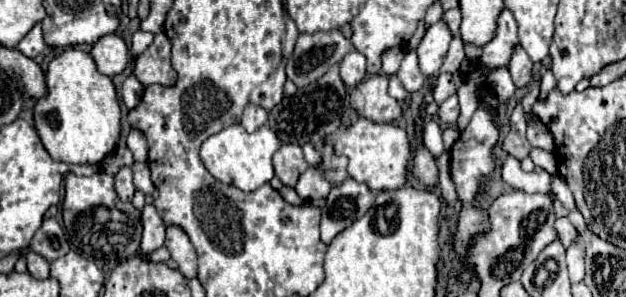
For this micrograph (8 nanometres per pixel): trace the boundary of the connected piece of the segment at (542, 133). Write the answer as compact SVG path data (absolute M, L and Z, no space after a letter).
M539 119L527 121L527 141L531 143L531 147L539 147L539 149L545 149L545 151L551 151L551 153L555 151L553 149L555 147L553 137Z

